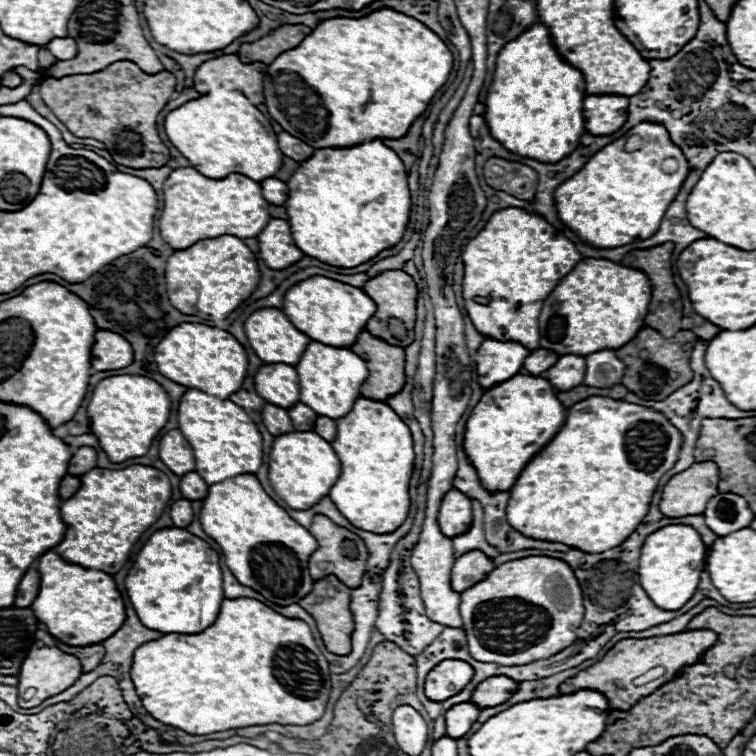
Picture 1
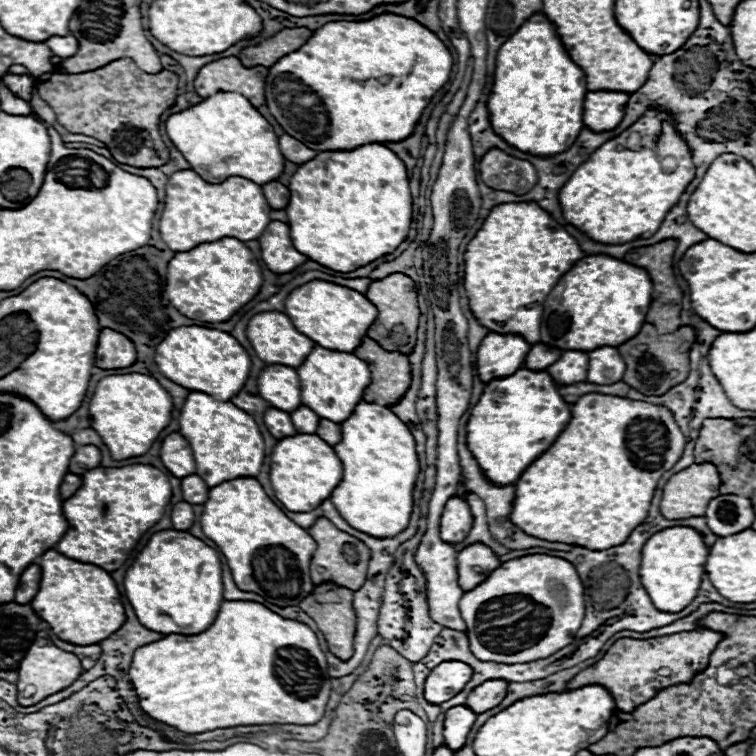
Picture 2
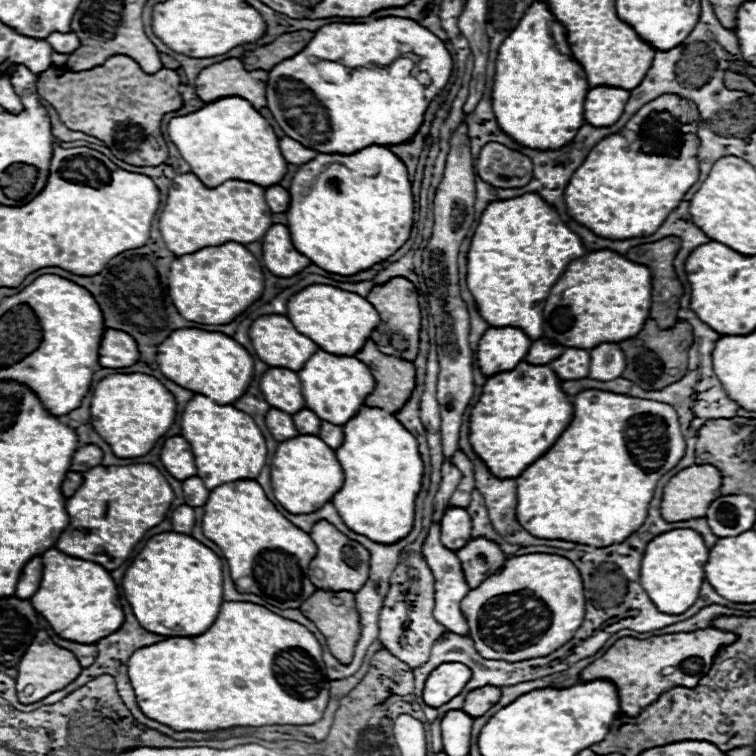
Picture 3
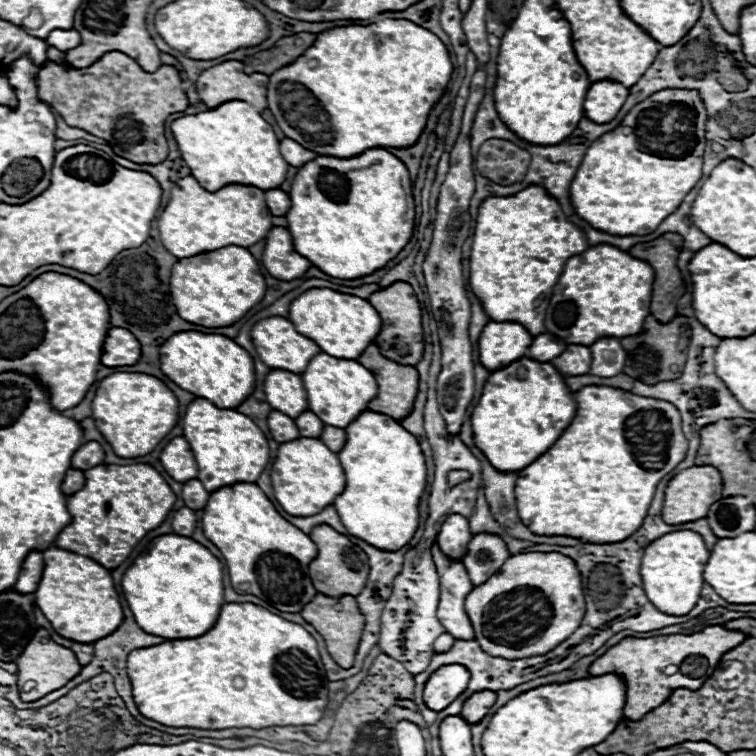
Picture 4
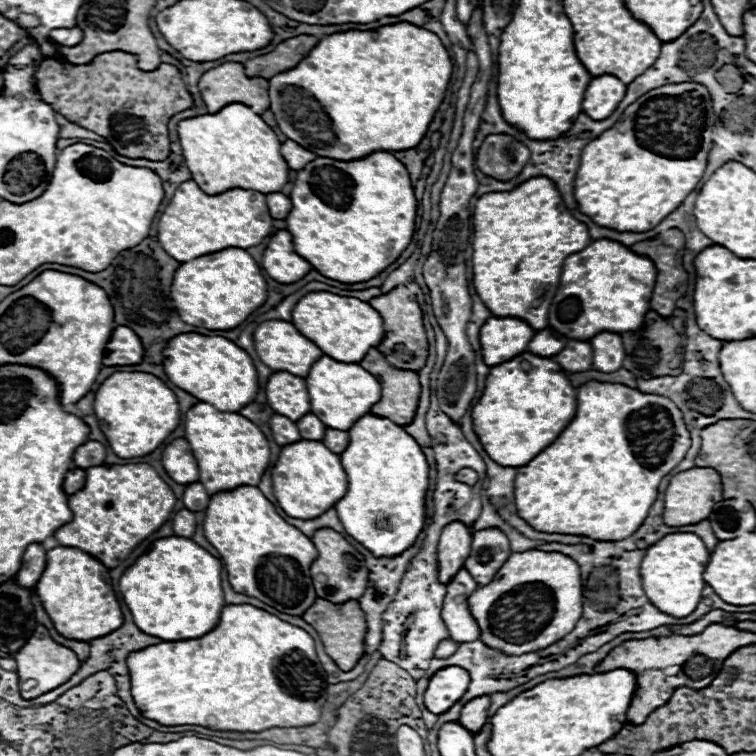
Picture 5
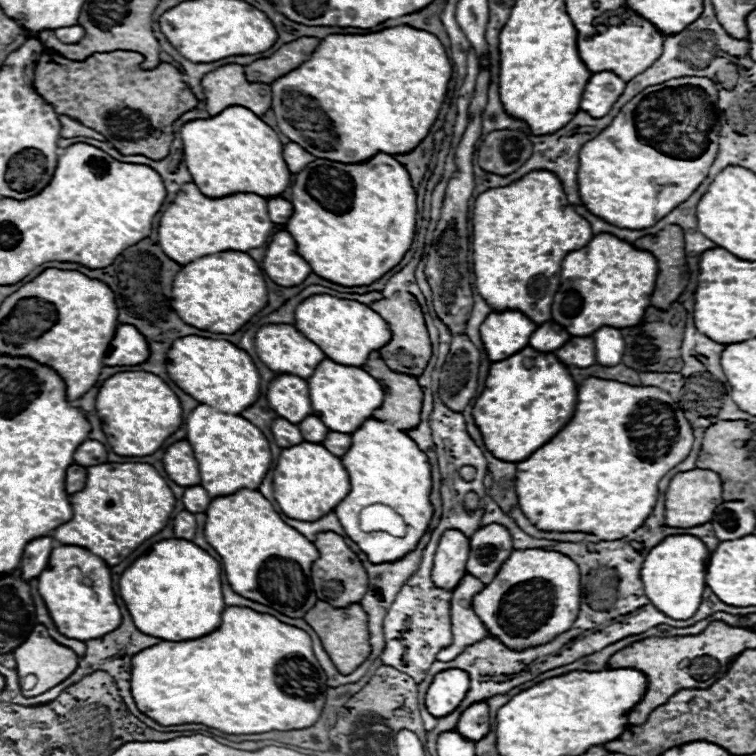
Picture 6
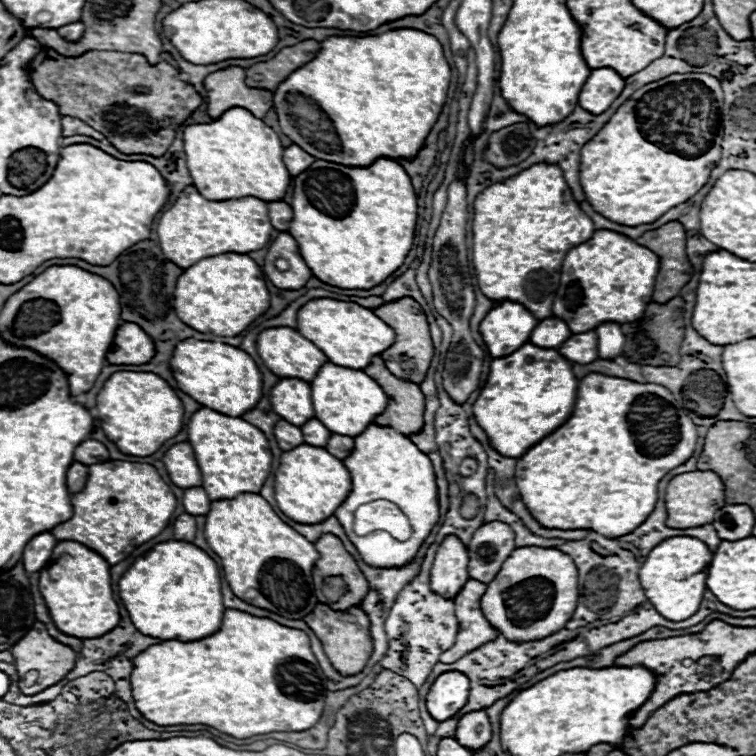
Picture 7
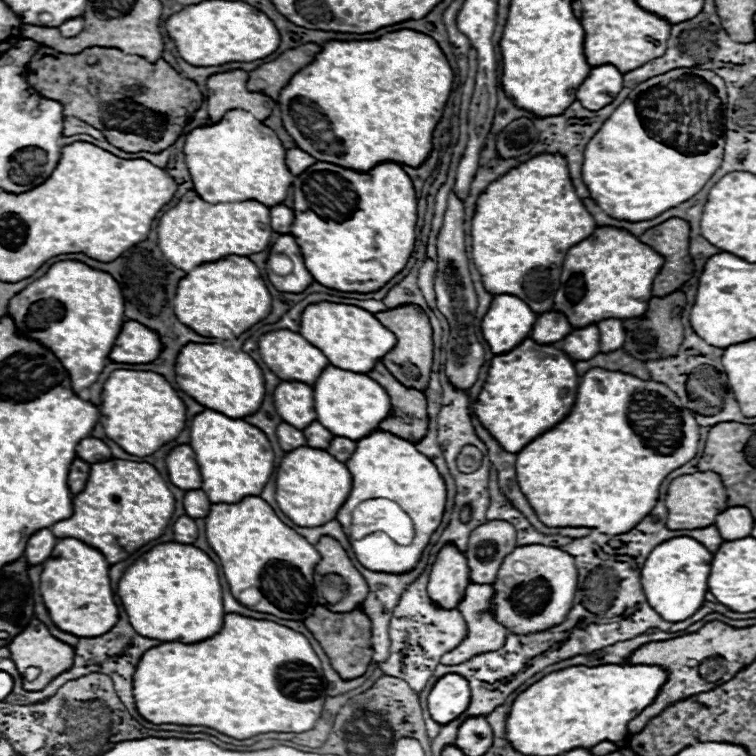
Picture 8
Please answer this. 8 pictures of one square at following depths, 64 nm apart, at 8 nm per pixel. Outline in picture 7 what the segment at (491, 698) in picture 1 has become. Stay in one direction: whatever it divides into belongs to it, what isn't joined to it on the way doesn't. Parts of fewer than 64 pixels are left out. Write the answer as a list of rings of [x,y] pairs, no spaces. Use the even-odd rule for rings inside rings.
[[[486,710],[470,712],[460,718],[456,740],[460,740],[460,744],[464,744],[464,748],[468,748],[470,752],[478,752],[480,748],[484,748],[490,742],[490,736],[492,736],[492,728]]]

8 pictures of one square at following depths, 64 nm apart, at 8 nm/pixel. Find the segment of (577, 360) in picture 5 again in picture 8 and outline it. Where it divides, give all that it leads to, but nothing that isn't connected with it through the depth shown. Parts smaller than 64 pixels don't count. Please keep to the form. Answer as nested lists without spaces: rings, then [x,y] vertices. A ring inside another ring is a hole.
[[[596,324],[574,328],[564,340],[556,342],[556,346],[564,350],[572,360],[590,360],[600,352],[600,332]]]

